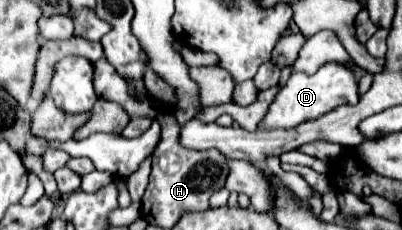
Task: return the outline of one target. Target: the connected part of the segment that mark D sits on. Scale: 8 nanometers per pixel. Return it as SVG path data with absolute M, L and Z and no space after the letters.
M330 62L320 66L320 70L312 76L306 74L292 74L286 82L286 86L282 86L278 90L278 94L274 96L268 114L262 118L262 122L258 124L258 128L278 128L278 130L290 130L296 128L298 124L306 122L306 120L314 120L320 118L324 114L328 114L330 110L344 106L344 104L356 104L360 100L358 96L358 84L356 78L350 70L346 70L342 64L338 62Z

